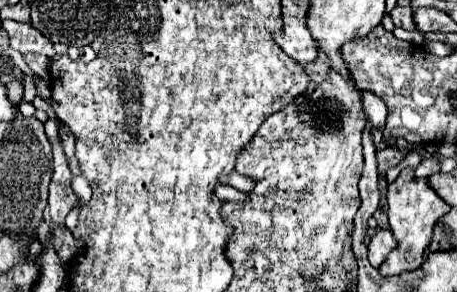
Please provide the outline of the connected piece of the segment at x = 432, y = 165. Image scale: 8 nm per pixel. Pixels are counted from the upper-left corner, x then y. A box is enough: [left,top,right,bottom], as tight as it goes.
[415,157,439,179]

